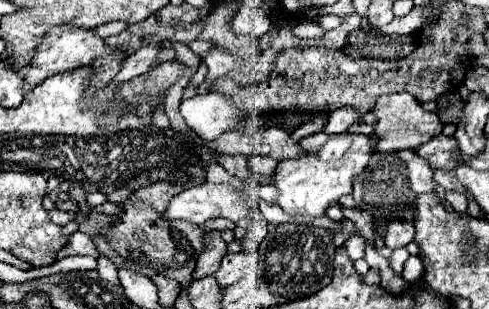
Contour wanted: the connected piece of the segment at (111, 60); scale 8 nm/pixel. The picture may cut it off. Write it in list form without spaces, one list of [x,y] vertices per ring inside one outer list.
[[[62,24],[62,26],[54,26],[48,30],[48,34],[44,36],[42,44],[36,50],[36,56],[32,58],[32,62],[28,66],[28,74],[24,80],[28,84],[36,86],[52,74],[64,74],[64,72],[72,72],[72,70],[82,68],[82,66],[90,66],[90,68],[94,68],[92,84],[102,88],[114,78],[114,74],[120,70],[124,60],[126,60],[126,56],[116,46],[108,46],[106,40],[100,38],[94,30],[84,30],[80,26]]]

